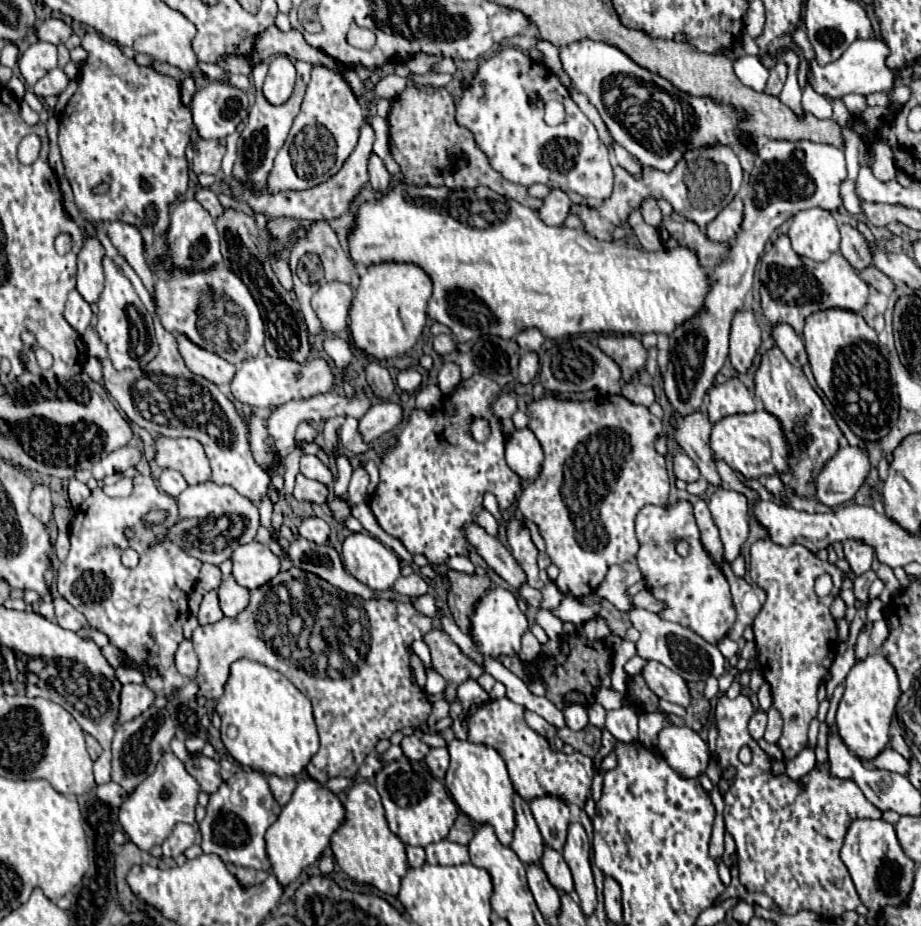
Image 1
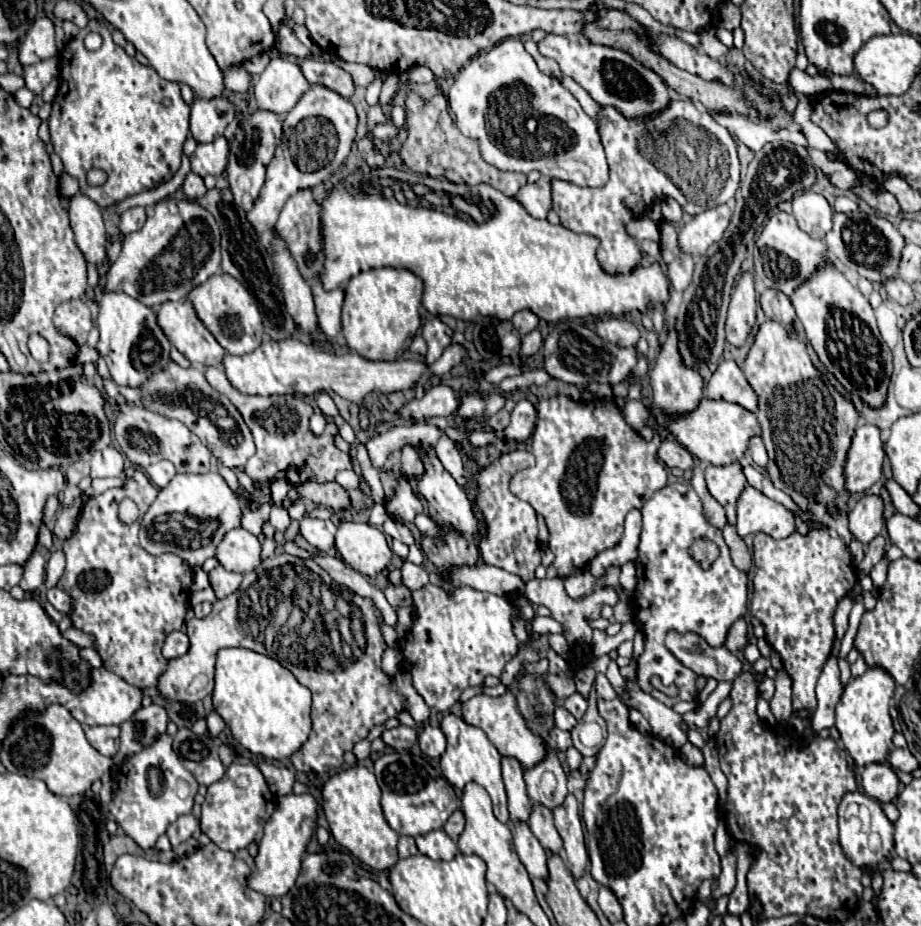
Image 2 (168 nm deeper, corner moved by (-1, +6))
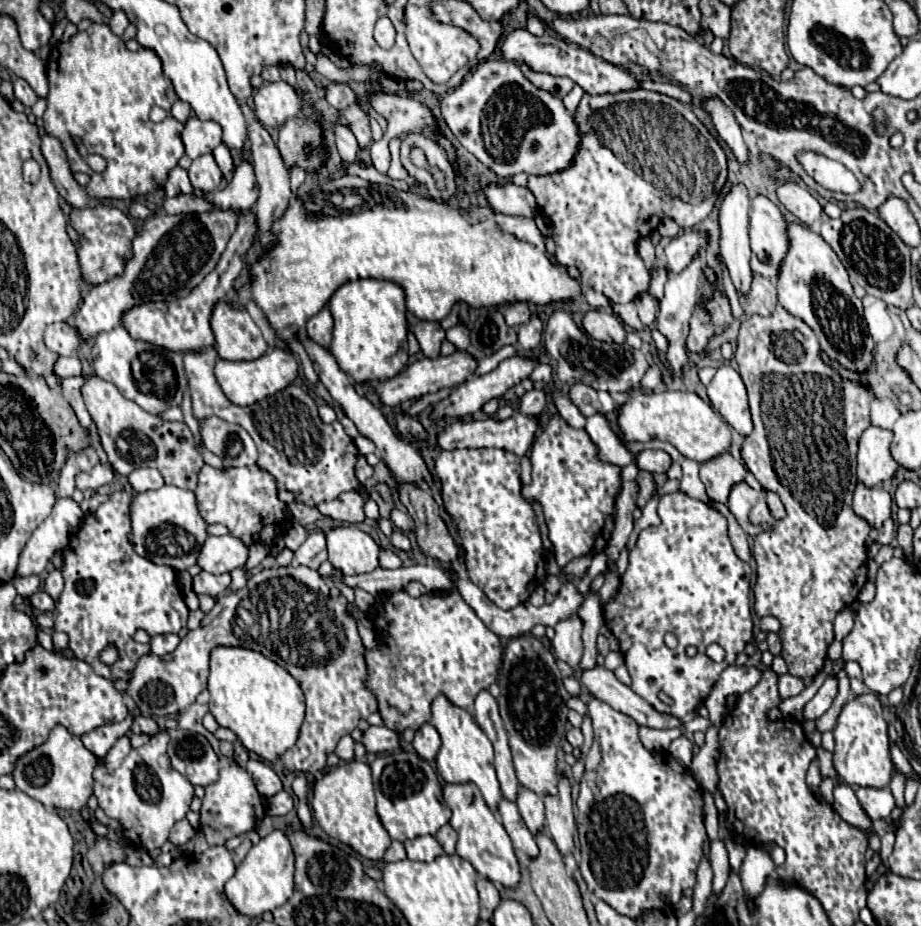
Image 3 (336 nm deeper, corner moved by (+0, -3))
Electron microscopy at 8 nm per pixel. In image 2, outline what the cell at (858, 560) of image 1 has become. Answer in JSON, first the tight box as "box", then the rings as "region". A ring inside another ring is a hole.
{"box":[848,495,884,545],"region":[[[862,495],[848,515],[852,535],[868,545],[884,527],[884,501],[880,495]]]}

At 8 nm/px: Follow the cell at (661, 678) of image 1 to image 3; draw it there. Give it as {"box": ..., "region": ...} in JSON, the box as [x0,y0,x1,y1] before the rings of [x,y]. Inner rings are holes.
{"box":[603,492,753,718],"region":[[[675,492],[659,498],[657,512],[661,524],[641,530],[637,546],[629,552],[629,568],[621,578],[617,596],[603,608],[603,616],[609,630],[619,640],[627,670],[633,680],[631,690],[647,700],[655,710],[683,718],[707,698],[715,678],[719,678],[719,674],[735,662],[735,656],[743,652],[745,644],[753,640],[753,620],[749,606],[751,566],[735,556],[727,538],[727,520],[713,506],[693,500],[683,492]],[[667,632],[673,632],[679,640],[675,650],[669,650],[663,642]],[[713,642],[725,650],[725,662],[721,664],[705,656],[705,648]],[[687,646],[695,646],[697,656],[689,658],[685,654]],[[659,692],[665,692],[673,700],[673,706],[663,704],[657,696]]]}

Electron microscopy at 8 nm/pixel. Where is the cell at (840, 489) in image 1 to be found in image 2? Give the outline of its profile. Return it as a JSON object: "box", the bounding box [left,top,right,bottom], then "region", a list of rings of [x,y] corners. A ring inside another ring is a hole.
{"box":[846,423,886,493],"region":[[[868,423],[860,425],[846,461],[846,481],[850,493],[864,493],[880,479],[884,457],[886,453],[880,439],[880,429]]]}

